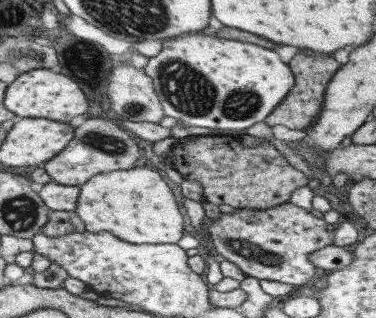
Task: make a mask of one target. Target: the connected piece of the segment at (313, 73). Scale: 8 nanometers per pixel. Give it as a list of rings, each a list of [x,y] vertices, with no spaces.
[[[296,54],[288,62],[289,69],[293,74],[293,85],[288,94],[277,104],[268,116],[263,120],[266,126],[286,126],[290,130],[302,130],[308,128],[315,122],[319,115],[323,94],[327,82],[332,75],[340,68],[334,57],[335,54],[322,54],[322,56],[306,56],[306,54]]]

